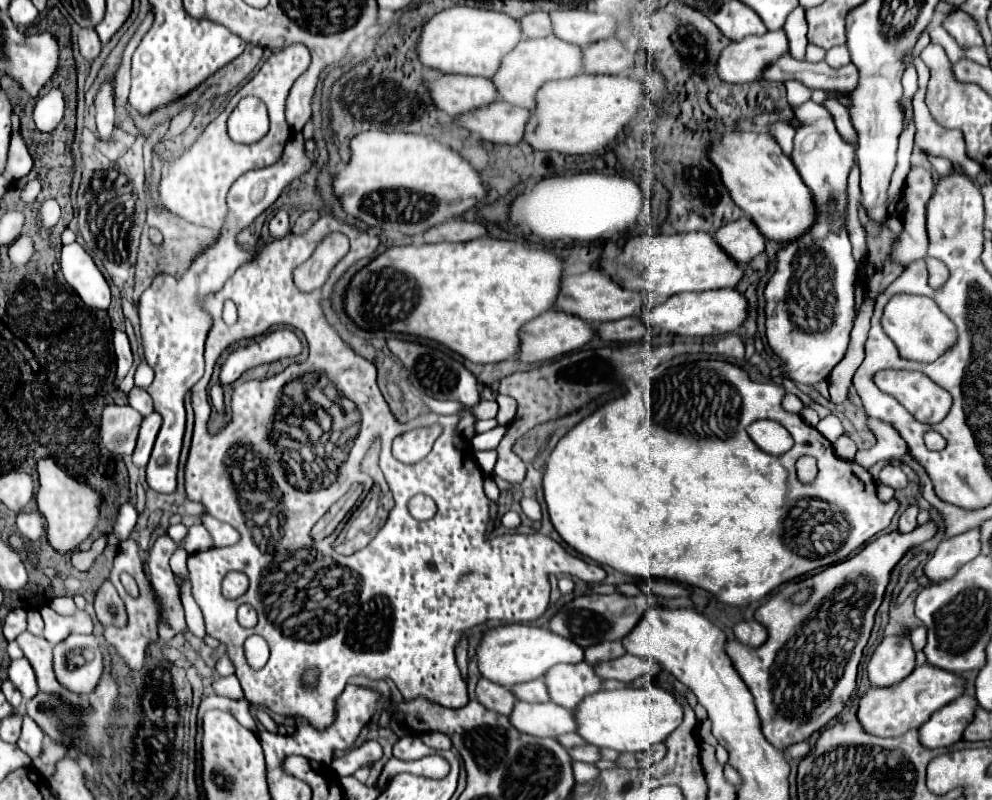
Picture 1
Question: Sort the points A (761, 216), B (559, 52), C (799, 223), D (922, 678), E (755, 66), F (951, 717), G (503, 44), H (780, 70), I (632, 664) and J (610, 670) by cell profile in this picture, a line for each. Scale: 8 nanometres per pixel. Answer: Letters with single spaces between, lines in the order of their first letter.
A C
B
D
E
F
G
H
I J

